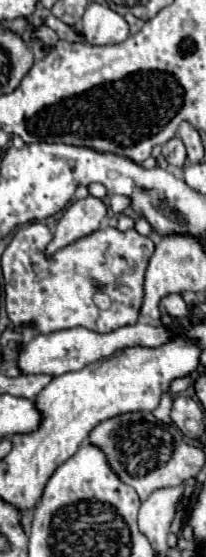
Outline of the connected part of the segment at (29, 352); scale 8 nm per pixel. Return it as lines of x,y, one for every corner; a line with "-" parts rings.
137,323
133,327
121,327
111,333
95,333
89,329
65,329
65,331
55,331
49,335
35,335
27,345
21,347
17,355
17,367
21,375
31,375
31,373
47,373
47,375
63,375
69,371
83,369
89,363
95,363
103,357
113,355
119,349
125,349
129,345
143,345
143,347
157,347
163,345
171,339
171,331
163,325
143,325

